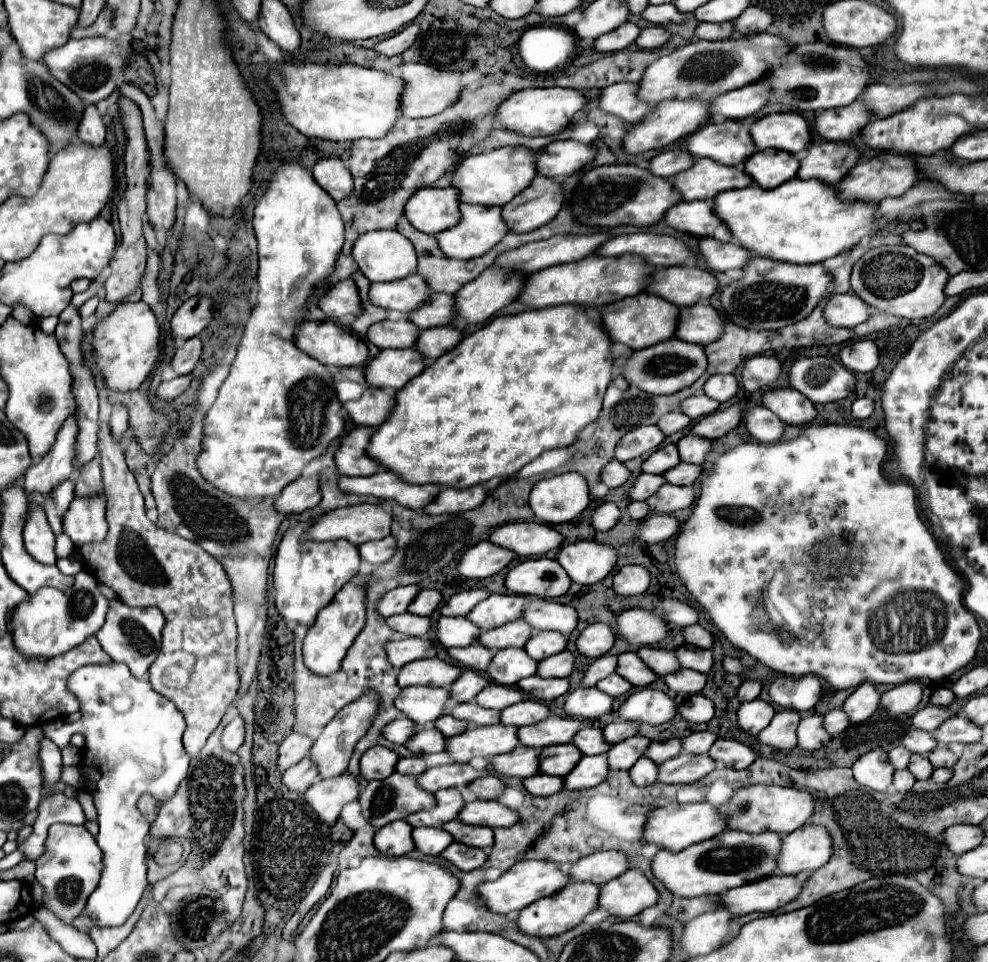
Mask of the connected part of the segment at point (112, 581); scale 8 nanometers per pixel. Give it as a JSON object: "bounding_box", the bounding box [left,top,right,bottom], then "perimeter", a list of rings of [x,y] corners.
{"bounding_box":[77,429,239,757],"perimeter":[[[109,429],[101,433],[99,439],[101,453],[101,469],[103,469],[103,493],[107,497],[107,523],[109,531],[101,543],[81,545],[77,551],[87,561],[91,575],[115,589],[119,599],[131,607],[157,607],[165,617],[161,651],[153,665],[149,667],[151,687],[175,703],[175,707],[183,713],[187,729],[183,733],[185,751],[193,757],[199,753],[207,741],[207,737],[217,729],[221,717],[225,715],[229,703],[235,699],[239,689],[239,671],[237,671],[237,625],[233,617],[233,599],[231,599],[231,583],[219,565],[207,551],[199,545],[179,537],[177,533],[169,533],[155,523],[151,523],[145,515],[143,495],[139,493],[137,481],[133,473],[127,469],[123,449],[111,439]]]}

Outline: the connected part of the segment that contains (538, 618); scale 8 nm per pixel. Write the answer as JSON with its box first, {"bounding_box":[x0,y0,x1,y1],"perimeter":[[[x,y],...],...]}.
{"bounding_box":[523,597,579,635],"perimeter":[[[533,597],[527,603],[527,609],[523,611],[523,619],[539,631],[551,629],[565,635],[571,635],[579,621],[577,611],[571,605],[563,605],[563,603],[557,603],[551,599],[539,599],[539,597]]]}

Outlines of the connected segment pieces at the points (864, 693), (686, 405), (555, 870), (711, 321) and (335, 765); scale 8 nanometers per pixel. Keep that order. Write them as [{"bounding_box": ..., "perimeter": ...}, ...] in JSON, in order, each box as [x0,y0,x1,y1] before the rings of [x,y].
[{"bounding_box":[843,683,881,723],"perimeter":[[[861,683],[843,703],[843,711],[851,717],[851,723],[867,721],[881,701],[881,691],[873,683]]]},{"bounding_box":[681,393,719,419],"perimeter":[[[699,393],[699,395],[693,395],[693,397],[689,397],[687,401],[683,401],[681,411],[687,413],[691,419],[701,419],[701,417],[705,417],[705,415],[715,413],[717,407],[719,407],[719,401],[707,397],[705,393]]]},{"bounding_box":[479,859,571,913],"perimeter":[[[533,859],[533,861],[519,861],[517,865],[513,865],[509,871],[505,871],[497,881],[487,881],[479,887],[479,897],[485,899],[487,907],[493,913],[511,913],[511,911],[521,911],[523,907],[549,897],[551,893],[563,889],[563,885],[567,885],[571,881],[571,877],[567,873],[563,873],[555,861],[543,861],[543,859]]]},{"bounding_box":[675,303,725,345],"perimeter":[[[699,303],[679,309],[679,327],[675,337],[689,343],[707,345],[717,341],[723,335],[723,331],[725,323],[715,307]]]},{"bounding_box":[311,691,379,777],"perimeter":[[[365,691],[359,699],[351,701],[349,705],[345,705],[333,719],[329,725],[325,725],[323,733],[315,739],[313,747],[311,747],[311,759],[319,765],[319,775],[323,777],[337,777],[339,773],[343,773],[349,765],[349,759],[355,751],[355,745],[361,741],[361,737],[371,729],[371,723],[375,719],[375,715],[379,713],[379,695]]]}]

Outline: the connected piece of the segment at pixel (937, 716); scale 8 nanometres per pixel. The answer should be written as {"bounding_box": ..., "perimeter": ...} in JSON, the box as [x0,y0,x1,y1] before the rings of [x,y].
{"bounding_box":[913,705,955,731],"perimeter":[[[929,705],[925,709],[919,709],[915,715],[913,715],[913,727],[917,729],[923,729],[923,731],[935,731],[943,721],[947,721],[949,717],[953,717],[955,713],[947,707],[935,707],[935,705]]]}

